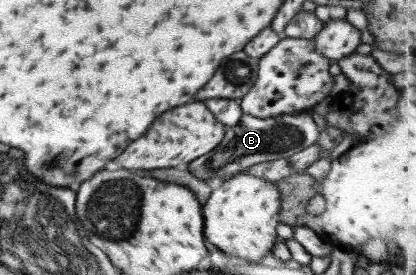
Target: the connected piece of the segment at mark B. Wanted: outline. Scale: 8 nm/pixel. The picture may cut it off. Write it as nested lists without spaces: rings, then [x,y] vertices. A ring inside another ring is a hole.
[[[294,112],[277,117],[261,119],[249,114],[243,114],[239,123],[233,127],[225,127],[221,141],[208,151],[200,155],[187,165],[187,171],[195,179],[206,183],[226,179],[235,175],[237,171],[243,171],[252,165],[276,159],[287,159],[294,153],[315,144],[320,129],[311,118],[309,112]]]

